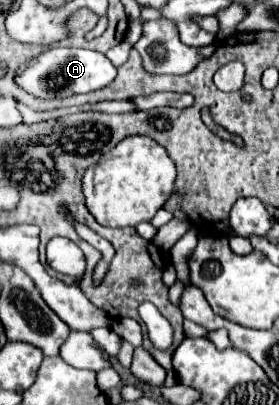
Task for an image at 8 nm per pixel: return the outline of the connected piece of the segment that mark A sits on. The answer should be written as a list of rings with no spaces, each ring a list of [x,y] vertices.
[[[50,49],[38,55],[34,61],[24,65],[16,75],[16,83],[26,89],[28,93],[44,99],[52,97],[68,97],[74,93],[86,93],[94,89],[102,89],[112,83],[116,77],[116,67],[104,53],[96,53],[90,49]]]

